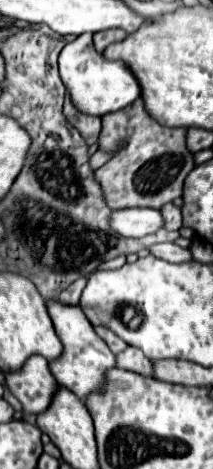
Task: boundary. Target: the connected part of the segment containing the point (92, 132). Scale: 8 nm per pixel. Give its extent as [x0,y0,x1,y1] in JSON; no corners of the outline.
[64,102,100,146]

